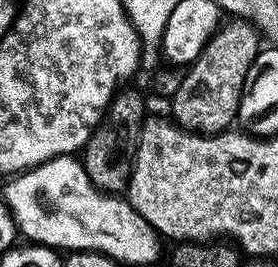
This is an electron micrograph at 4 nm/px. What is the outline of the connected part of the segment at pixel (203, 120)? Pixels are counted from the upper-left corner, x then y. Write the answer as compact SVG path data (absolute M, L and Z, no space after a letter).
M240 18L220 23L200 56L182 73L180 85L169 98L170 119L186 132L201 132L205 136L228 131L236 123L239 103L249 83L247 75L260 51L261 35L253 23Z

